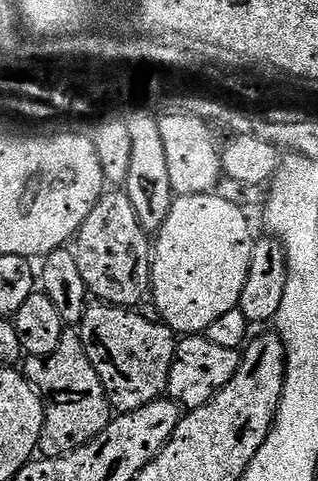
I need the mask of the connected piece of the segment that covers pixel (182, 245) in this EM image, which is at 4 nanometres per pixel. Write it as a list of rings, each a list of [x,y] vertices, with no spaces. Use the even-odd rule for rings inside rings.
[[[218,192],[183,194],[175,197],[157,234],[152,250],[152,299],[162,313],[161,321],[182,336],[202,334],[212,320],[220,320],[242,301],[256,241],[250,218]]]

